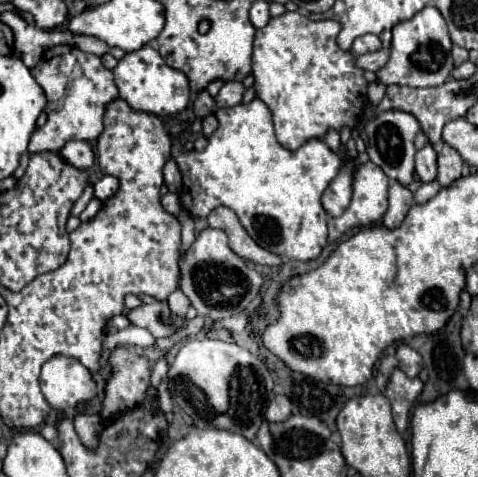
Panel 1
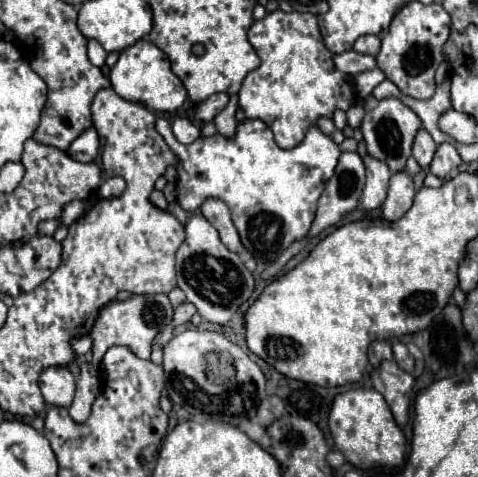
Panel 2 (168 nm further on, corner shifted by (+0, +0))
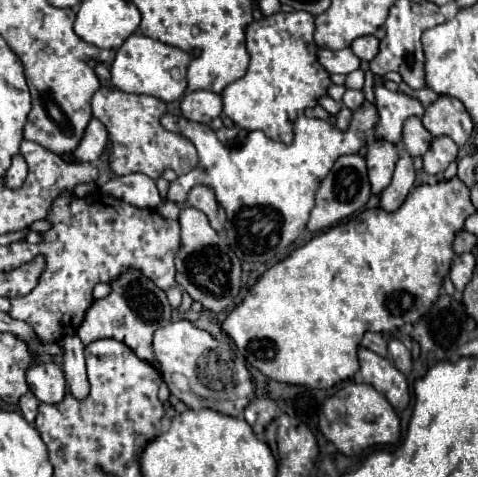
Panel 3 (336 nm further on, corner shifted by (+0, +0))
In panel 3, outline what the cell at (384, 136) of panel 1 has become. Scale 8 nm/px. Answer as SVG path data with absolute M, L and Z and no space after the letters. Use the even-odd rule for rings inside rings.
M375 87L375 105L379 111L379 123L375 125L375 137L377 139L387 139L391 143L401 141L401 129L403 121L407 117L421 117L425 111L419 99L399 93L399 91L389 91L385 87Z

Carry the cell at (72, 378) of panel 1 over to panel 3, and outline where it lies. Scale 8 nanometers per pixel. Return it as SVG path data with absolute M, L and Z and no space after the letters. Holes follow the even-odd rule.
M51 361L29 367L27 385L41 403L59 403L63 401L65 391L67 391L63 369Z

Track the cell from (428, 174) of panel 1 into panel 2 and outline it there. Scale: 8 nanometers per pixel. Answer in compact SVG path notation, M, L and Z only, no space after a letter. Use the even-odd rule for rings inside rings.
M421 129L415 135L415 143L413 143L413 157L417 159L417 163L421 165L421 169L425 169L425 171L429 169L435 151L437 151L437 145L435 145L433 137L425 129Z

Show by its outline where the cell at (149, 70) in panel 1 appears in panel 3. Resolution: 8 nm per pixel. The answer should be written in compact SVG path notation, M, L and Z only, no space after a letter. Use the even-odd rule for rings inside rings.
M133 33L125 39L125 43L117 49L117 57L111 65L111 81L117 89L125 93L141 93L141 95L153 95L165 103L181 99L181 95L187 89L187 67L191 63L189 53L165 45L161 41L155 41L151 37L145 37L141 33Z

